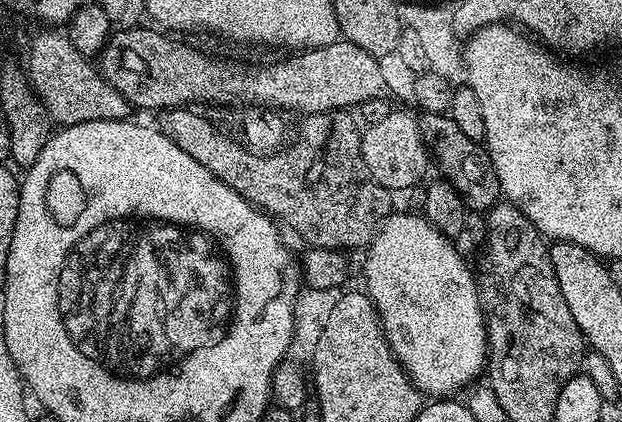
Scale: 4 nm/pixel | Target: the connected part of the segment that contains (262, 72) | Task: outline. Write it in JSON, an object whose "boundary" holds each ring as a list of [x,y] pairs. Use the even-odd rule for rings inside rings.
{"boundary":[[[116,29],[97,56],[97,69],[103,79],[135,108],[141,106],[145,110],[162,111],[190,105],[191,100],[219,104],[239,100],[254,101],[259,108],[273,107],[279,112],[296,110],[299,116],[306,116],[359,108],[363,102],[382,98],[385,94],[382,76],[371,71],[373,55],[365,52],[362,44],[347,54],[346,41],[330,42],[292,53],[295,54],[292,58],[273,66],[249,66],[241,70],[233,62],[211,60],[183,42],[174,42],[171,39],[174,37],[158,29],[143,29]]]}

